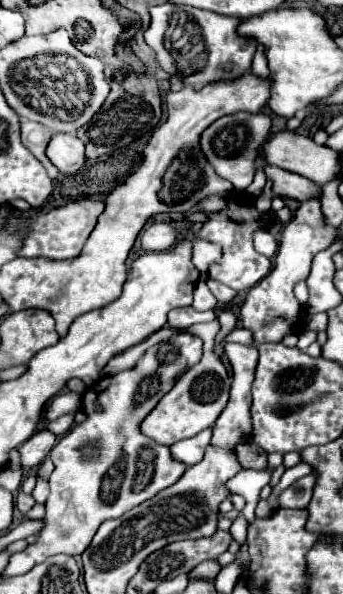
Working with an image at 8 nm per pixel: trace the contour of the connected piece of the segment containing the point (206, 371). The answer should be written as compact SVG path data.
M219 321L199 323L199 325L189 327L185 331L195 333L197 337L201 337L201 341L203 341L203 359L177 379L173 389L157 403L157 407L141 423L141 431L147 437L151 437L151 439L155 439L157 443L163 443L163 445L173 445L181 439L187 439L187 437L193 437L193 435L201 433L207 427L213 427L215 419L219 417L219 413L223 411L223 407L229 401L231 379L229 379L227 369L221 363L219 355L213 351L215 335L219 331Z

